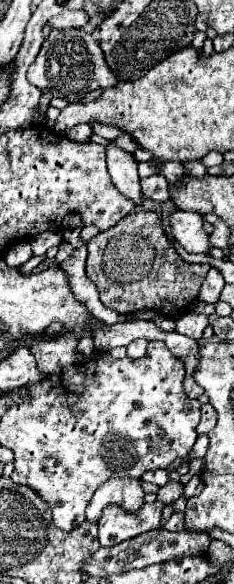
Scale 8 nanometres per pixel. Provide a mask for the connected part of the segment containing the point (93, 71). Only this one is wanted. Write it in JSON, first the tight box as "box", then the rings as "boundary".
{"box":[27,29,117,103],"boundary":[[[75,29],[49,33],[35,63],[29,67],[27,79],[41,91],[49,91],[53,97],[67,99],[69,103],[81,101],[87,93],[95,89],[109,89],[117,85],[117,77],[109,71],[97,39],[91,33]]]}

